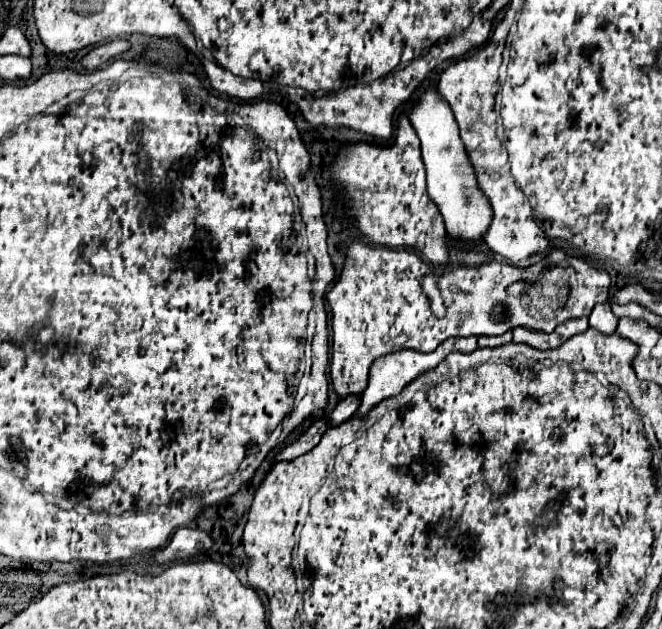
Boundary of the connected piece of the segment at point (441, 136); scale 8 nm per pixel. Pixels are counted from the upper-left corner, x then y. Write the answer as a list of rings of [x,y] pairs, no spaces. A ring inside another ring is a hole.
[[[427,90],[421,100],[417,100],[409,108],[409,120],[421,140],[423,164],[427,168],[427,190],[429,198],[437,204],[445,228],[453,238],[461,240],[481,240],[481,232],[489,228],[489,220],[493,212],[489,212],[489,204],[485,204],[485,196],[477,192],[477,180],[473,180],[473,172],[469,172],[469,160],[465,160],[465,148],[461,148],[461,138],[457,136],[457,122],[453,120],[453,112],[439,98],[437,90]]]

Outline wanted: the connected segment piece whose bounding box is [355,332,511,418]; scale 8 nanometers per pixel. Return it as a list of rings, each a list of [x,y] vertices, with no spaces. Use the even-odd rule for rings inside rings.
[[[505,332],[505,336],[495,336],[495,338],[477,338],[477,336],[471,336],[471,338],[453,338],[453,340],[445,340],[445,344],[441,344],[441,348],[437,348],[435,352],[429,352],[429,354],[423,354],[423,352],[413,352],[413,350],[399,350],[395,354],[387,354],[387,356],[381,356],[379,360],[373,362],[371,370],[369,370],[369,384],[361,396],[361,404],[355,412],[355,418],[365,418],[369,414],[371,408],[375,408],[381,400],[385,398],[391,398],[395,394],[399,394],[411,380],[415,380],[419,374],[435,368],[449,352],[473,352],[477,348],[497,348],[497,346],[503,346],[503,344],[509,344],[511,342],[511,332]]]

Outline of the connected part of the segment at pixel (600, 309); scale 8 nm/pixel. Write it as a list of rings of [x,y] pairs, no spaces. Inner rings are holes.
[[[603,302],[603,304],[597,304],[589,316],[589,326],[599,330],[599,332],[605,332],[605,334],[613,334],[615,328],[617,328],[617,318],[615,314],[611,312],[611,304],[609,302]]]

